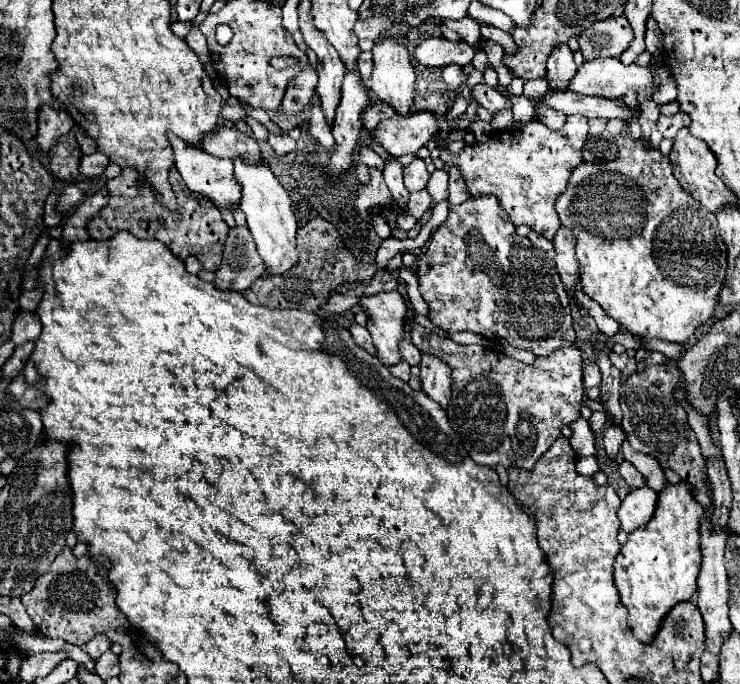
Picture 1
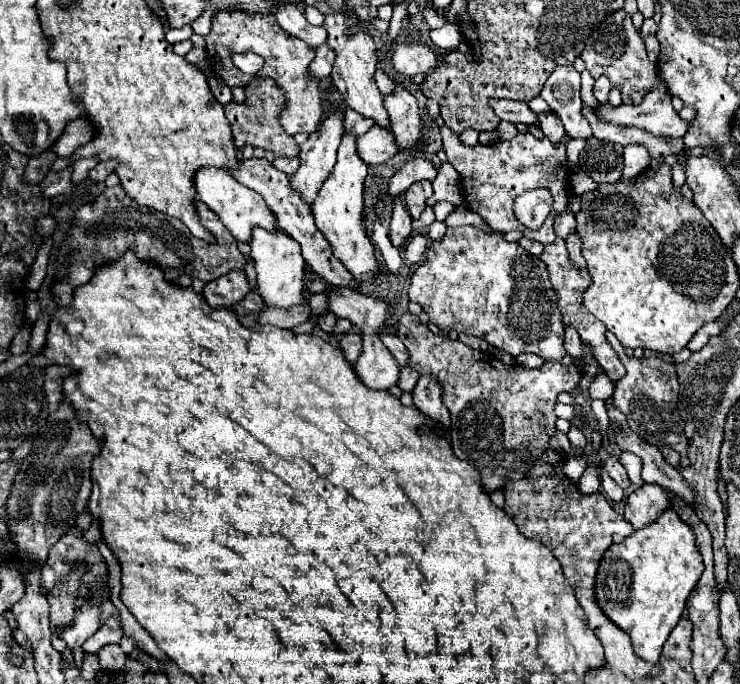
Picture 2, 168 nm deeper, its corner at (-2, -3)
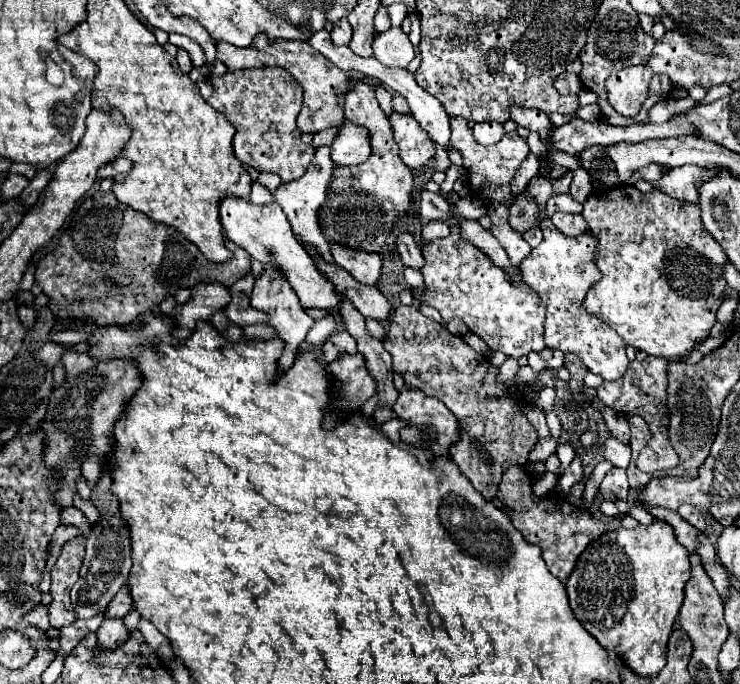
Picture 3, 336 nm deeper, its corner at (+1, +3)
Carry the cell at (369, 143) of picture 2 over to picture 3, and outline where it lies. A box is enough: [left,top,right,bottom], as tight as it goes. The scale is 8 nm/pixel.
[330,122,372,166]

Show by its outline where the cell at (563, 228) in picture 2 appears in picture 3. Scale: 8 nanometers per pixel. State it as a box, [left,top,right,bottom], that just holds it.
[546,194,582,214]

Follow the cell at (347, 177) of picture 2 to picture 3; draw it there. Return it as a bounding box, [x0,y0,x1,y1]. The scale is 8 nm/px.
[330,244,382,286]

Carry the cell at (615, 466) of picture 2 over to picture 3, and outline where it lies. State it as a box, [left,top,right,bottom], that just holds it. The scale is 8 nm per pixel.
[600,468,628,502]

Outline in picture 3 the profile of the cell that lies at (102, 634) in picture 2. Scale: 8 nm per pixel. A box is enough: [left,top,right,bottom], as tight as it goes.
[106,586,132,618]

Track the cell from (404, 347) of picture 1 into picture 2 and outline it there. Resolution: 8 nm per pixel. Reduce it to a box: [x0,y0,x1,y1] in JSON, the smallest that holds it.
[381,334,409,366]

